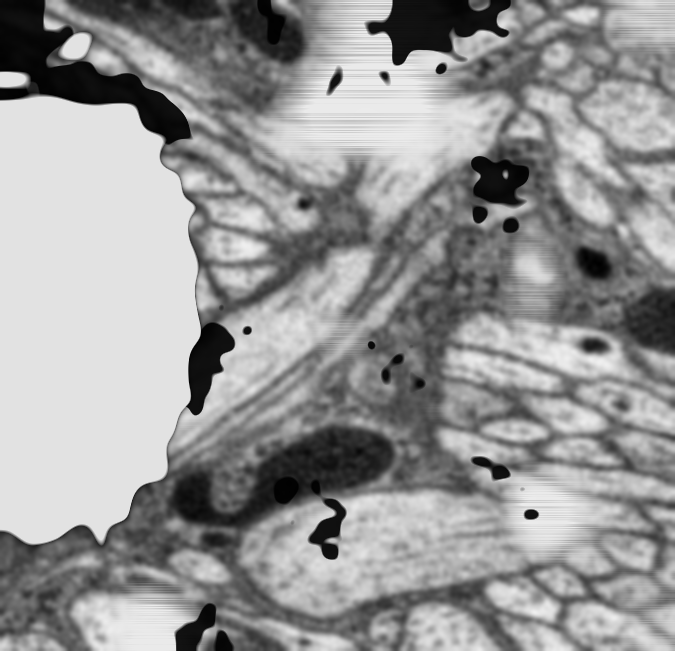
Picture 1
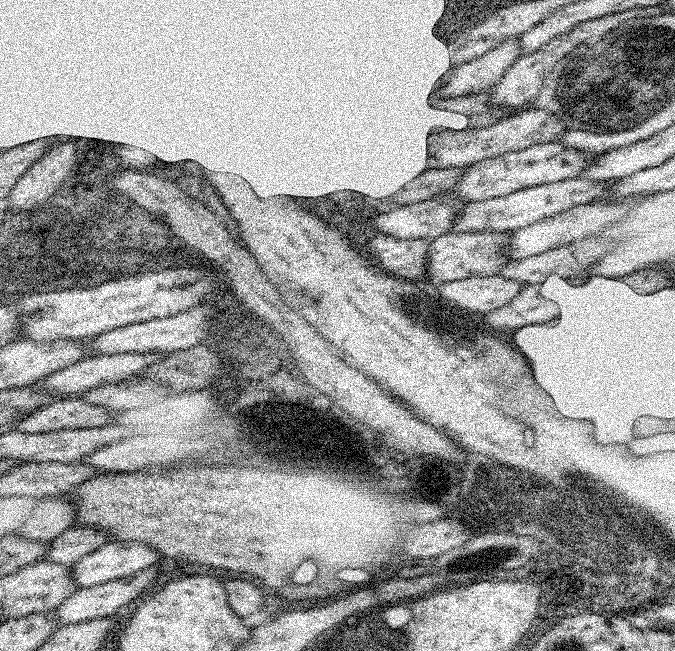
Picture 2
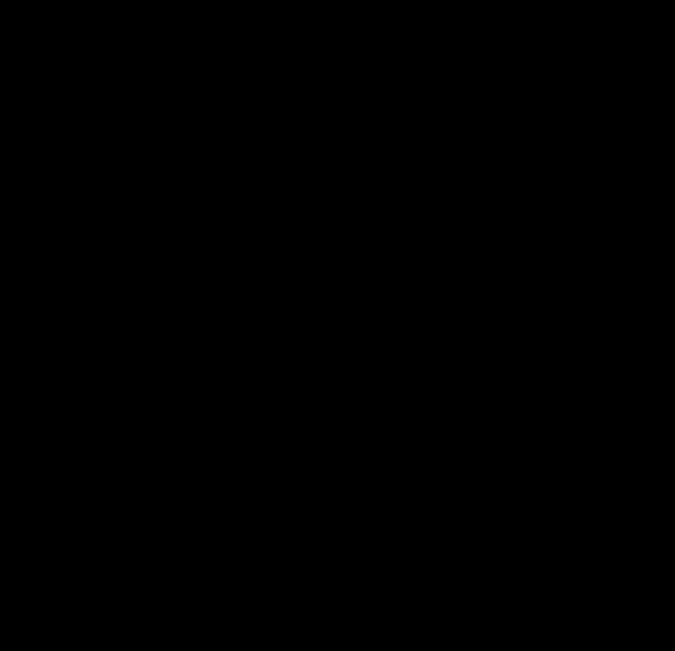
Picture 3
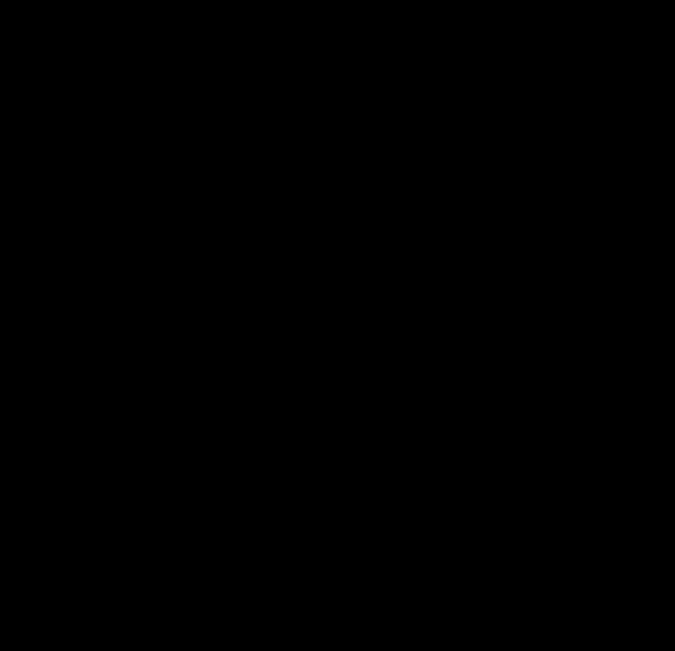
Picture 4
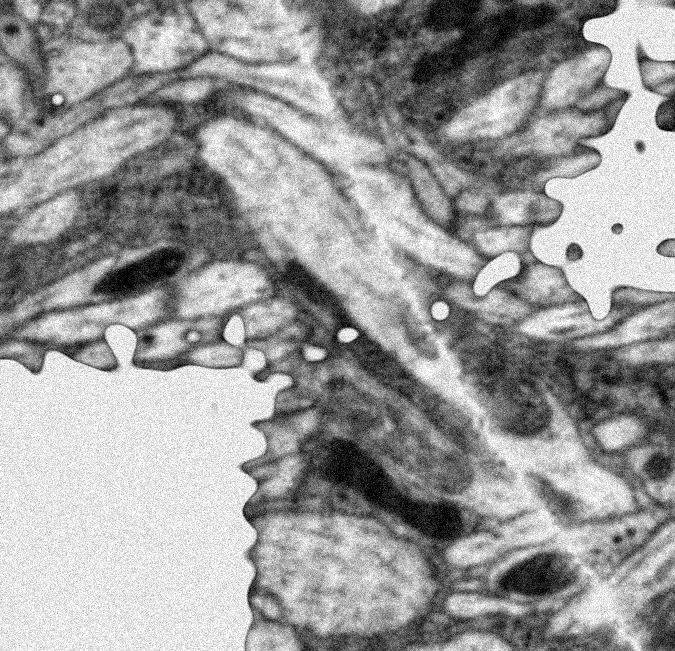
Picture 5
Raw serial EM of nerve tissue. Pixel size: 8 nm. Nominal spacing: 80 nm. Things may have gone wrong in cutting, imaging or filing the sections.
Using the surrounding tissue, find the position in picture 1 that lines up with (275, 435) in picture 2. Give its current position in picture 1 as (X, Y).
(350, 462)

